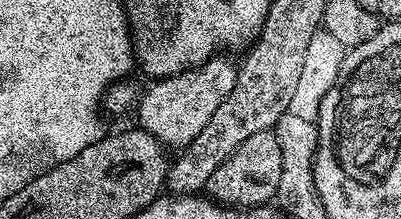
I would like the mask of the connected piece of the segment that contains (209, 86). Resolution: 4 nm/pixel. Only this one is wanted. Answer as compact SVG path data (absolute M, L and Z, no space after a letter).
M214 55L191 69L185 69L174 77L163 77L152 82L153 85L145 94L140 94L135 105L135 112L139 120L140 128L148 131L166 147L184 147L207 127L211 115L219 111L219 103L231 95L231 91L237 82L238 66L228 61L228 56Z

